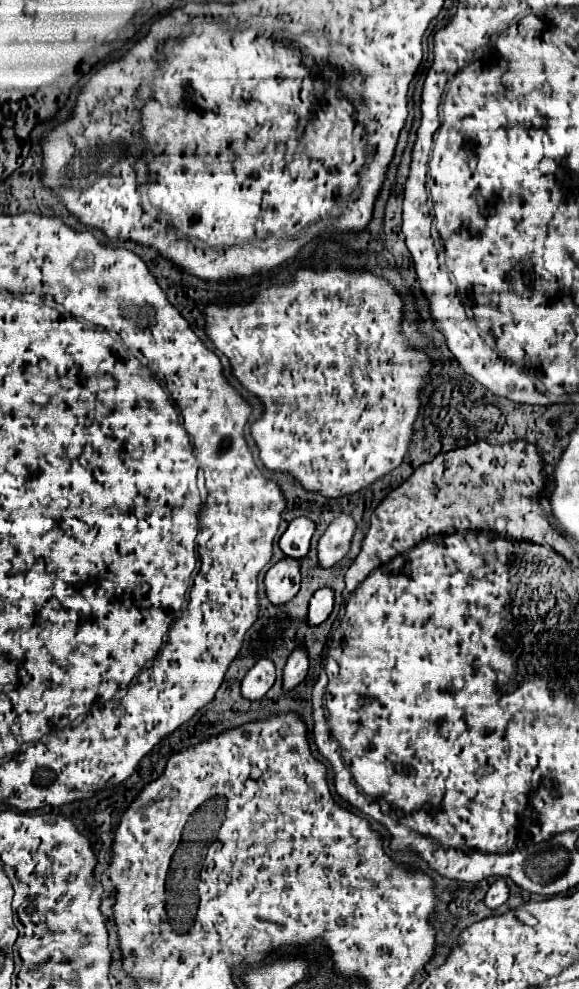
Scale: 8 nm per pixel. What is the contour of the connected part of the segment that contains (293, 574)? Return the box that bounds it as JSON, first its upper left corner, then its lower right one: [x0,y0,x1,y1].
[266,558,300,604]

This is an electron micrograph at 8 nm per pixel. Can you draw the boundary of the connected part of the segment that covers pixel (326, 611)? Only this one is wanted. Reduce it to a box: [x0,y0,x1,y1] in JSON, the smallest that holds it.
[308,586,334,624]

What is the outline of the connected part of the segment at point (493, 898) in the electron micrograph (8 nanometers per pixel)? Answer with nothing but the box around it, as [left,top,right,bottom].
[484,878,508,908]

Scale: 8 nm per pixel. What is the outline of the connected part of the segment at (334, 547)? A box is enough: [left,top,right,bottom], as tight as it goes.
[318,512,356,568]

